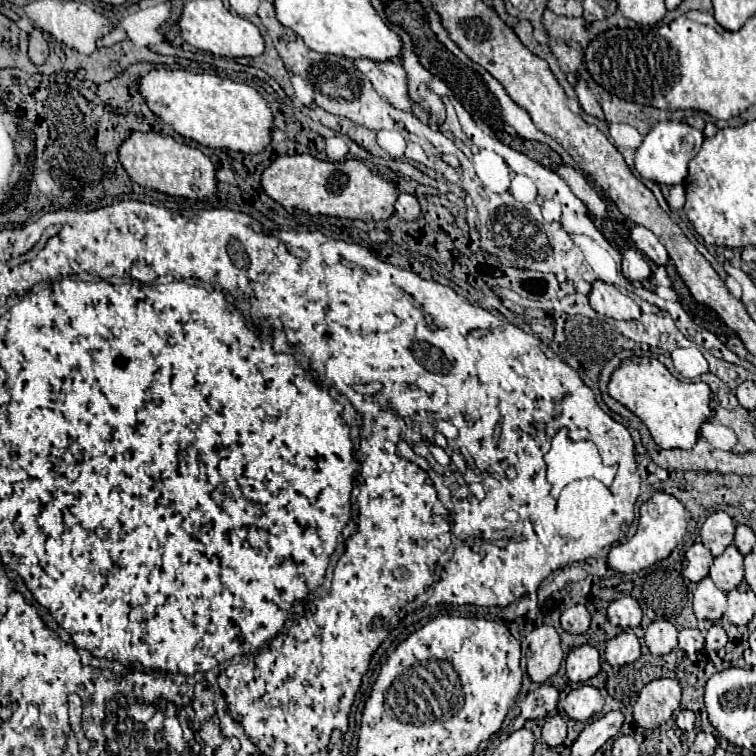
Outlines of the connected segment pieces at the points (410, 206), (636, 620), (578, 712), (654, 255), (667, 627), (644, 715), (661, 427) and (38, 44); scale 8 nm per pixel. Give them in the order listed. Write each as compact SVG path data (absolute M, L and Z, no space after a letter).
M400 192L398 200L396 200L396 212L398 212L400 218L404 218L408 222L410 220L418 220L418 216L420 216L420 204L418 204L418 200L414 196L410 196L406 192Z
M624 596L620 600L614 600L608 606L608 620L614 626L620 626L622 630L632 630L640 624L642 620L642 610L638 606L638 602L630 596Z
M582 684L570 690L570 694L564 698L564 712L568 714L568 718L580 722L586 722L596 714L600 714L602 706L604 706L604 698L600 690L590 684Z
M634 226L632 232L630 232L632 240L636 242L638 250L648 258L652 260L656 266L666 266L668 264L668 252L666 248L660 244L660 240L644 226Z
M656 620L648 626L644 642L652 654L664 656L664 654L670 654L678 646L676 636L678 636L678 630L674 624L666 620Z
M660 678L646 684L632 708L632 716L642 728L658 728L670 720L672 712L678 708L682 688L676 680Z
M626 358L612 372L608 392L614 400L632 410L650 430L654 442L664 448L692 448L698 440L698 430L712 414L712 392L704 382L682 382L674 378L668 368L656 358Z
M34 28L30 32L30 48L28 48L28 54L30 54L30 60L34 64L42 64L48 58L48 42L44 40L44 36L42 36L42 32L38 28Z

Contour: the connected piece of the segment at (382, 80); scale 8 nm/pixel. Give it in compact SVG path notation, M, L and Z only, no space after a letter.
M354 60L356 68L372 82L374 90L384 98L388 104L392 104L398 110L410 110L410 96L408 96L408 74L400 60L390 62L372 62L372 60Z

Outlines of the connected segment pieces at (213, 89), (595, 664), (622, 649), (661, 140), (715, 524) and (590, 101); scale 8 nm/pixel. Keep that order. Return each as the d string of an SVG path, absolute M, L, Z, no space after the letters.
M164 68L146 72L136 80L136 86L138 94L160 120L170 124L176 134L202 146L254 154L264 150L264 146L272 140L272 112L252 86L212 74Z
M578 646L566 658L566 676L570 682L580 684L596 676L600 670L600 654L592 646Z
M620 632L606 644L604 658L612 666L622 666L622 664L632 664L634 660L640 658L640 642L634 634Z
M658 122L636 150L634 166L642 178L654 180L658 184L666 186L682 184L688 174L688 162L698 154L702 140L704 140L702 132L688 126L686 122Z
M714 512L706 518L700 528L702 544L714 554L720 556L734 540L734 522L726 512Z
M578 78L578 80L576 80L574 90L576 90L576 94L578 94L578 100L580 100L582 108L584 108L588 114L592 114L592 116L596 116L596 118L604 120L604 112L602 112L600 104L596 102L594 92L588 88L588 84L586 84L582 78Z

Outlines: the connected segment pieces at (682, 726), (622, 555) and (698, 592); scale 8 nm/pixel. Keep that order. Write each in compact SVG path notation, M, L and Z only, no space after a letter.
M680 710L676 716L676 725L680 730L690 732L695 728L696 716L692 710Z
M656 492L650 500L646 500L640 506L640 524L638 524L636 534L626 544L614 546L608 552L608 566L616 572L622 572L622 574L640 572L640 570L652 566L654 562L668 558L670 552L682 542L684 534L686 534L686 510L684 510L684 506L676 498L672 498L670 494Z
M704 578L694 590L692 606L698 620L718 620L726 612L726 594L714 586L712 578Z

